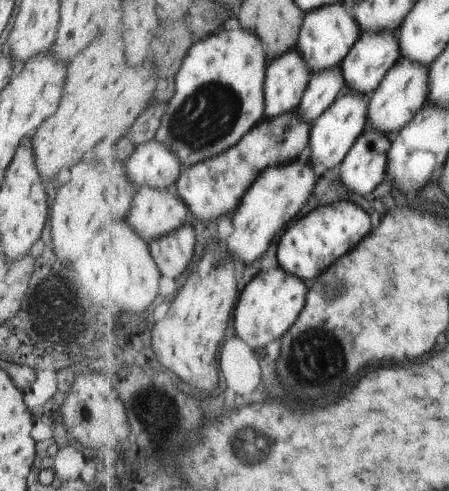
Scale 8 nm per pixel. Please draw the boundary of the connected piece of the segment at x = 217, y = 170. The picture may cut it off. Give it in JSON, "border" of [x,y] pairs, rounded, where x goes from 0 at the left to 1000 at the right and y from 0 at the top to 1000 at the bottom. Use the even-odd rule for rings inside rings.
{"border":[[[664,228],[633,230],[617,240],[590,240],[532,293],[506,310],[410,342],[392,373],[399,399],[416,411],[425,440],[459,452],[521,436],[577,360],[601,338],[661,326],[686,310],[697,257],[666,238]]]}

